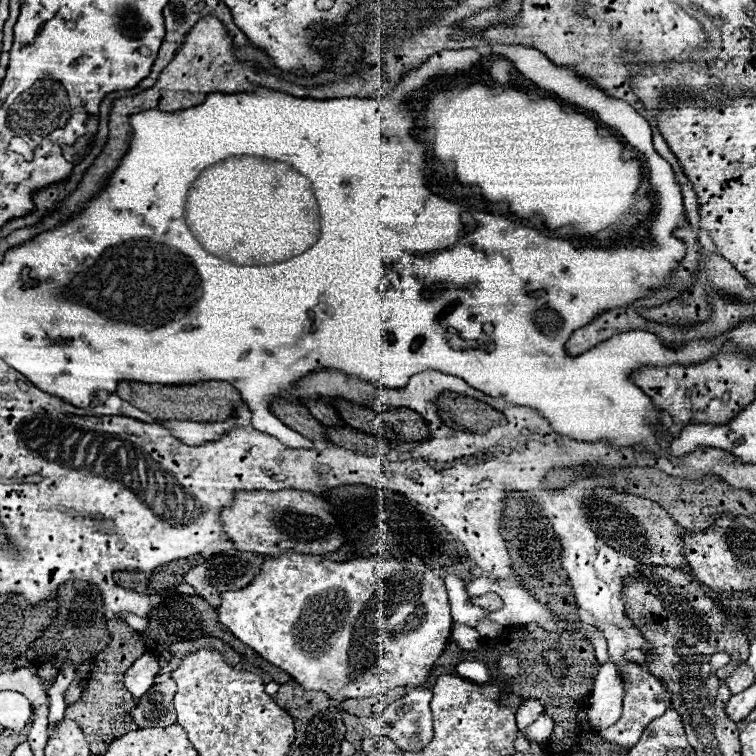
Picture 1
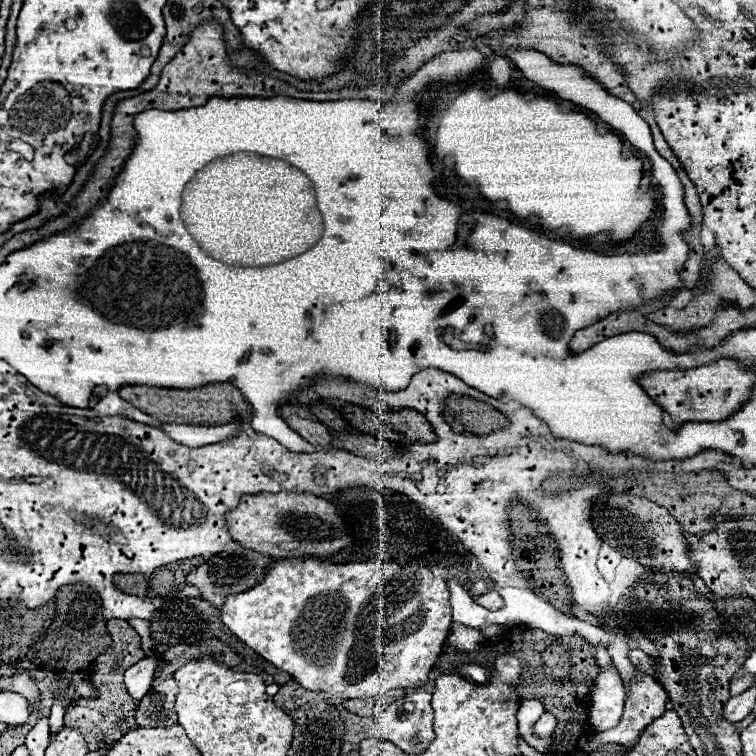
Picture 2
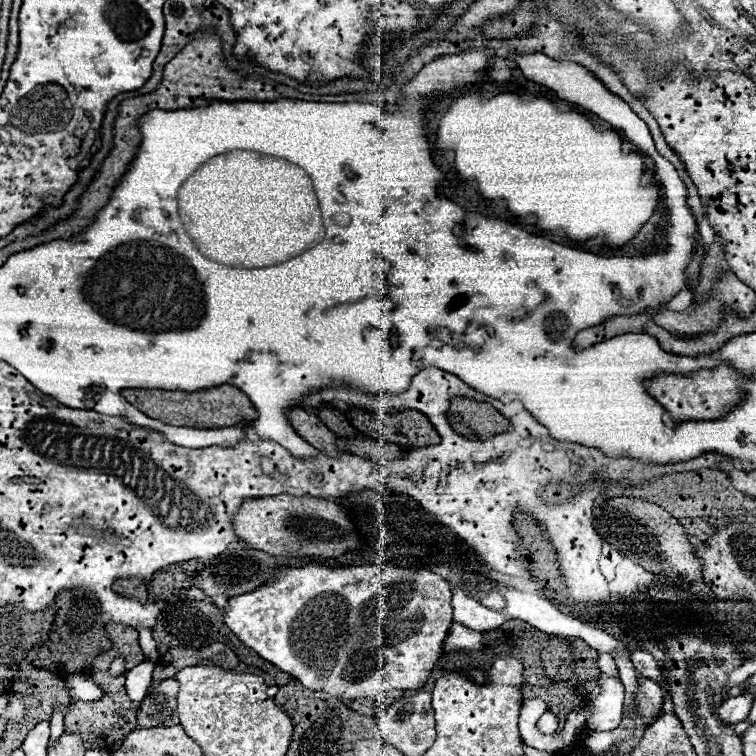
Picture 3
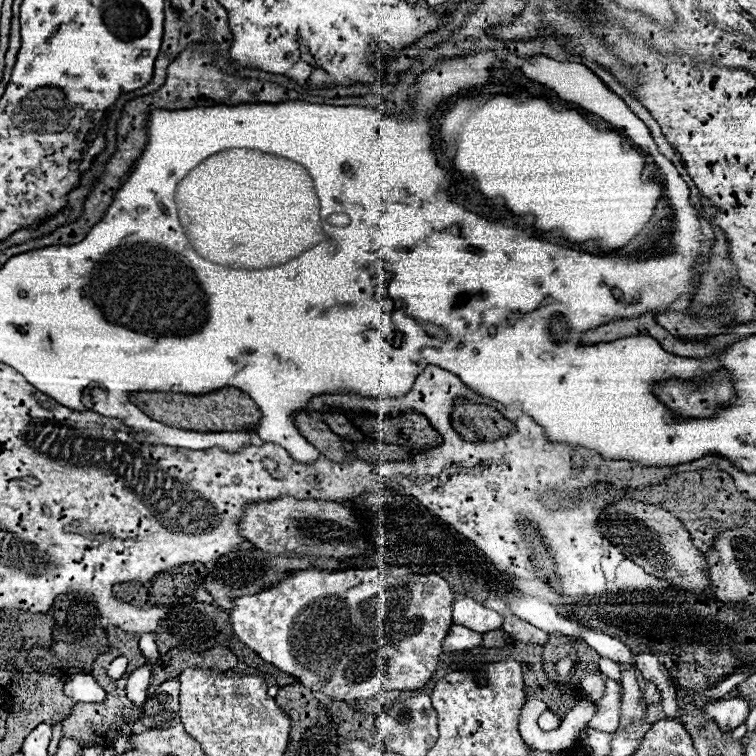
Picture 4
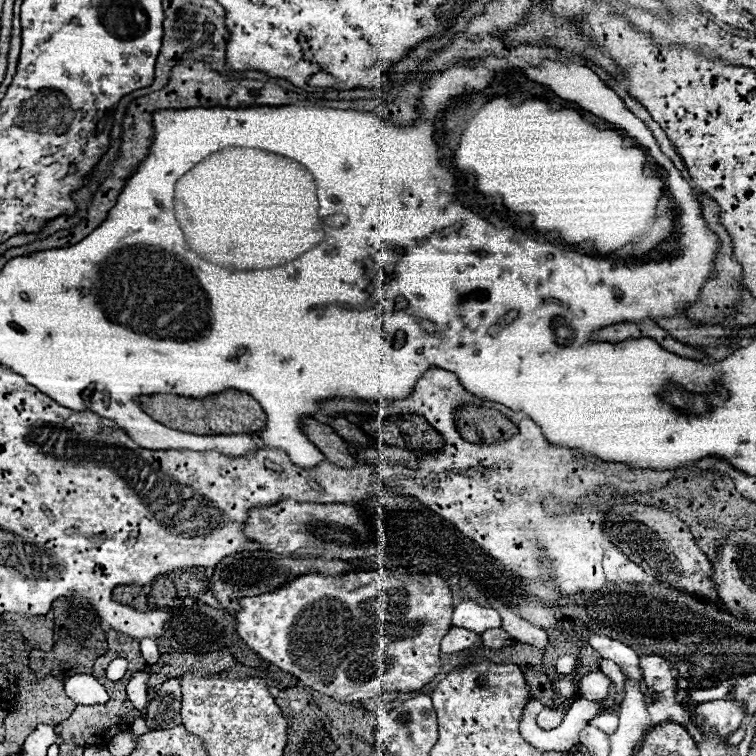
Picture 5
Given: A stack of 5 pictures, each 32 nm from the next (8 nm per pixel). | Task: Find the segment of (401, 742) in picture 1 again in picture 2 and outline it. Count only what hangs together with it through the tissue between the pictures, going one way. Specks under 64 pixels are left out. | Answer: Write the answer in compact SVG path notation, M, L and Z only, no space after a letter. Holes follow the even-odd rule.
M416 690L392 702L380 716L380 736L406 754L422 754L434 740L434 714L430 694Z

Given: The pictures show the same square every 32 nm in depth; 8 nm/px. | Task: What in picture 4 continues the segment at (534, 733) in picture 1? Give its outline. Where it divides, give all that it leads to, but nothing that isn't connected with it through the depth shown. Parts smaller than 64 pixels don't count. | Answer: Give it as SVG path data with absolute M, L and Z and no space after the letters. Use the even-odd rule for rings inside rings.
M544 710L538 718L538 726L544 731L551 731L560 726L560 714L552 710Z

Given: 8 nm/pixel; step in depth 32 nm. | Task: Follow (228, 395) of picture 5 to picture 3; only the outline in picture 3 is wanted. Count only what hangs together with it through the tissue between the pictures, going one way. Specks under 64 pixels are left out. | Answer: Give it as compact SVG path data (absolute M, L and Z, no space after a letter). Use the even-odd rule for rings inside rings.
M218 386L210 390L200 390L194 394L186 392L166 392L166 390L126 390L126 400L150 418L162 420L172 426L188 426L188 428L230 428L230 426L250 426L258 412L250 398L234 386Z

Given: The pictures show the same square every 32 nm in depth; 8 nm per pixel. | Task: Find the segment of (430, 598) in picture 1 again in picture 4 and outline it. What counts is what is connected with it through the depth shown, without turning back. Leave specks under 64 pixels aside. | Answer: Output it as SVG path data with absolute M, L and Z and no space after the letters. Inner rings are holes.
M396 566L372 568L372 570L354 568L354 570L340 570L340 572L324 572L324 570L310 568L310 570L290 574L290 578L284 578L278 586L274 586L270 590L262 590L254 596L238 598L236 606L230 612L230 622L232 622L236 636L246 646L250 646L262 660L274 664L282 672L296 676L306 688L316 690L316 692L324 692L324 694L332 696L334 700L356 702L362 698L374 698L378 692L384 692L384 690L400 690L400 692L420 690L434 676L434 672L438 670L438 656L442 654L440 644L452 626L452 602L454 602L454 592L446 584L446 580L438 574L412 574L410 570L396 568Z

